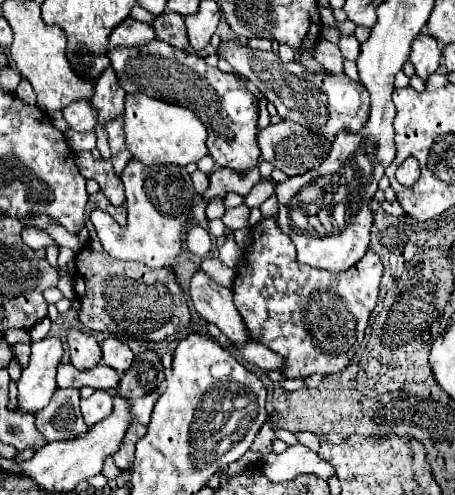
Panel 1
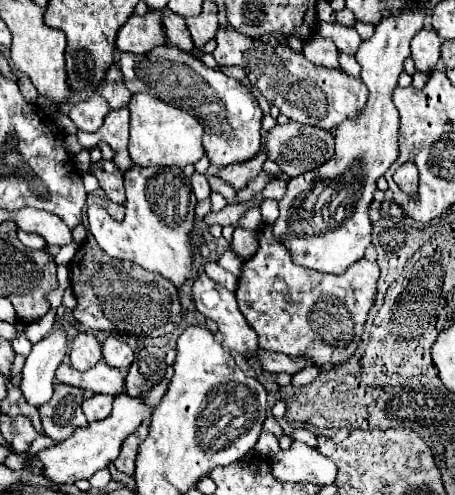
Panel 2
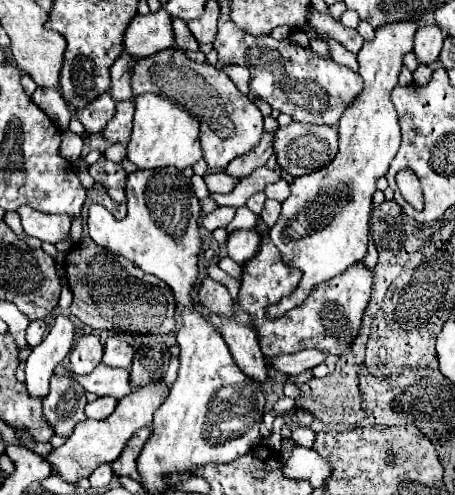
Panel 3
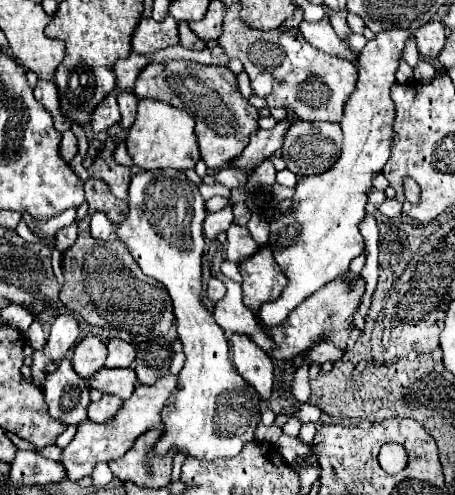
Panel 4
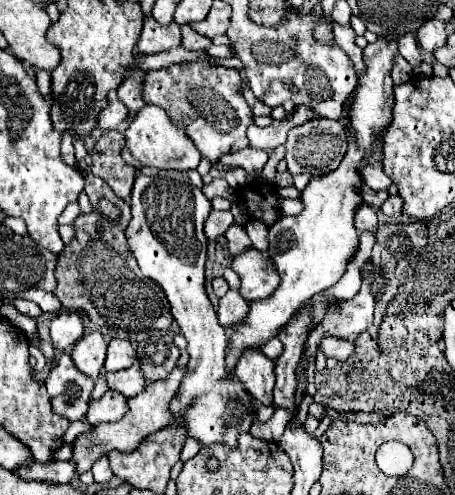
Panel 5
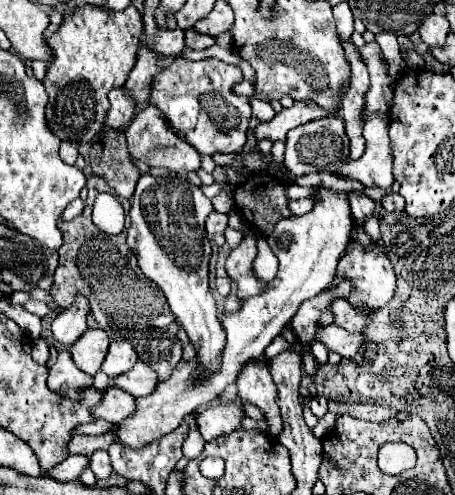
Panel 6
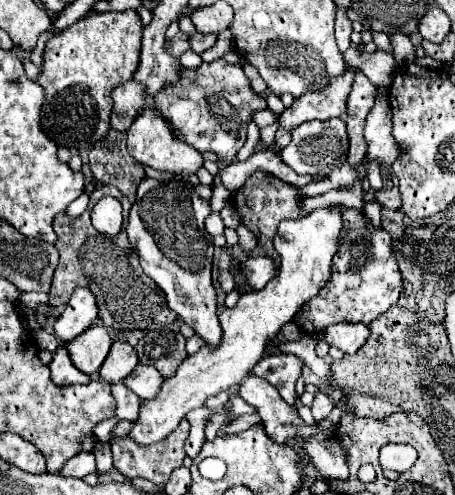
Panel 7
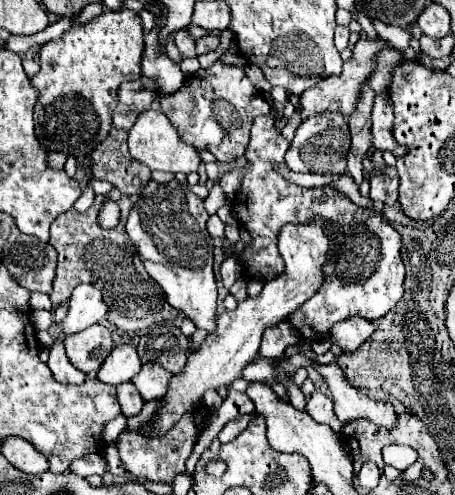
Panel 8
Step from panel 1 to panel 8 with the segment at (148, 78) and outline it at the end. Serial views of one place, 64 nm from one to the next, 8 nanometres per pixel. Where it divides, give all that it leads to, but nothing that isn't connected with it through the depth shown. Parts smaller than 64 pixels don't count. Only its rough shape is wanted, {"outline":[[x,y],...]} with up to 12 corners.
{"outline":[[220,60],[160,108],[186,144],[242,156],[270,104]]}

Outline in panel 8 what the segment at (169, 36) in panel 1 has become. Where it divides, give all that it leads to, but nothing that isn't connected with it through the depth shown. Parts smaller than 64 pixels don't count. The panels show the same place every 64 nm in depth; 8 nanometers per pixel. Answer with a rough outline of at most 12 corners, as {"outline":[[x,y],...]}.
{"outline":[[208,34],[196,40],[196,52],[204,54],[218,46],[218,36]]}

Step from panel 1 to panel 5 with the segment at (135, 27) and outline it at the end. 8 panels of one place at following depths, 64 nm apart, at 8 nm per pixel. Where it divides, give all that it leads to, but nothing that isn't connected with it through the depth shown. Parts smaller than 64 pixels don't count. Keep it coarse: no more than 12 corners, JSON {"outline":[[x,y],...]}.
{"outline":[[146,16],[136,50],[156,54],[180,46],[176,22]]}

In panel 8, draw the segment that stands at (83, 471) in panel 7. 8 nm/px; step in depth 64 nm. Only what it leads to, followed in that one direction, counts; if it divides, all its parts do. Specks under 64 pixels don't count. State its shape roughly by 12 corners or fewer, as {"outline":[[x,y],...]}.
{"outline":[[86,454],[70,464],[70,472],[86,478],[102,476],[108,466],[100,454]]}

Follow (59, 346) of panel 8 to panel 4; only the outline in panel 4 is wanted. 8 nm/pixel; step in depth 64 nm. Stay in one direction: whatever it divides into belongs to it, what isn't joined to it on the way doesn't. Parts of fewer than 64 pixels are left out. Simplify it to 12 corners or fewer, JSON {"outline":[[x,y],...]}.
{"outline":[[68,358],[48,374],[44,398],[54,420],[86,420],[88,386]]}

